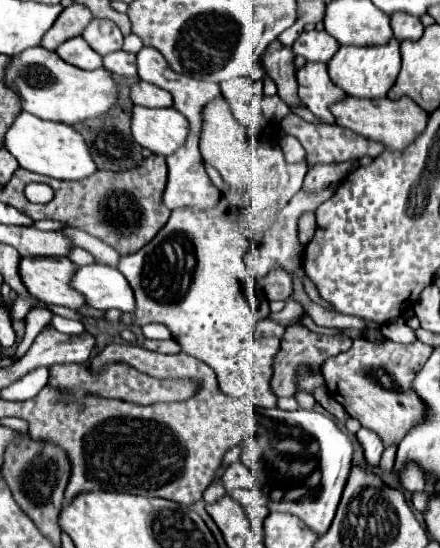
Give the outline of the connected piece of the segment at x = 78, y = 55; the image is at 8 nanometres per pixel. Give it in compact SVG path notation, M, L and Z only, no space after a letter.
M82 36L70 38L64 44L60 44L56 48L56 54L64 62L74 64L76 68L82 68L82 70L96 70L102 66L102 56L96 54L92 48L88 48L88 44L84 42Z

